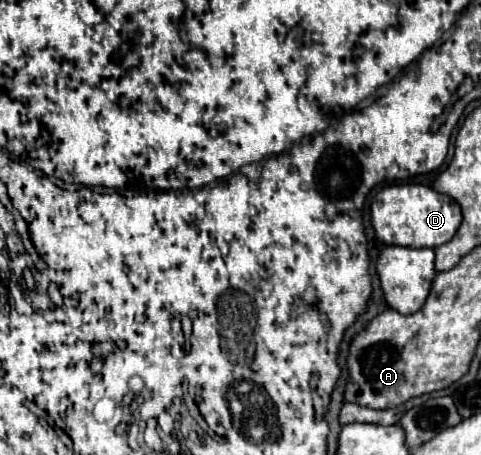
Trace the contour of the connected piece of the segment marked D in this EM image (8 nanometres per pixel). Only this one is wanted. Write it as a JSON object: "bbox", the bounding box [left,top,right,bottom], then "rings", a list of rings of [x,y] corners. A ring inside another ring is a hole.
{"bbox":[370,185,462,249],"rings":[[[388,185],[382,187],[370,205],[372,211],[372,227],[376,239],[384,245],[402,245],[402,247],[430,247],[436,249],[438,245],[452,239],[456,229],[462,223],[462,211],[458,203],[434,191],[426,185]]]}

